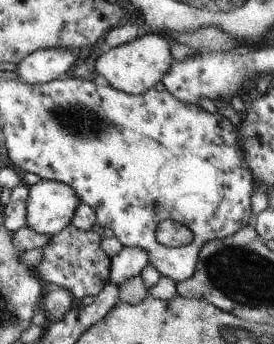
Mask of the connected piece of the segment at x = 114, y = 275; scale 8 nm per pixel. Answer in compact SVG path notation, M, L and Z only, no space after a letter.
M123 247L123 250L111 257L111 284L120 285L127 278L139 276L149 264L149 256L143 248Z

